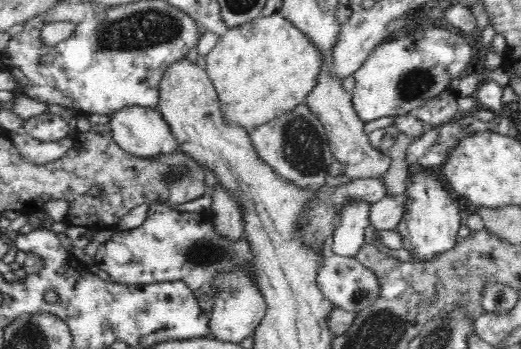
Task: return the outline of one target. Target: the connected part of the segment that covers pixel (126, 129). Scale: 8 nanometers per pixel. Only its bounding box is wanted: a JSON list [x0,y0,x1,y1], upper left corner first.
[107,106,180,158]

